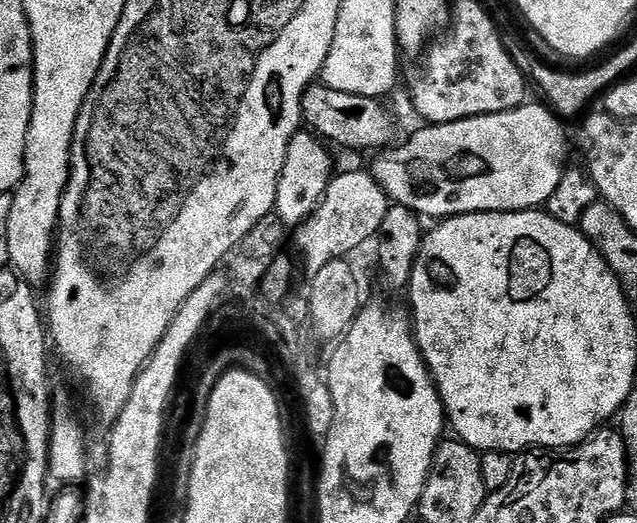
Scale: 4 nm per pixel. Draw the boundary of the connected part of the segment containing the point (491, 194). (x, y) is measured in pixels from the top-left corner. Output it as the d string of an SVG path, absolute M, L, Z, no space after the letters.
M526 103L518 109L512 109L506 113L468 117L462 121L443 123L442 125L426 124L419 132L412 134L406 140L409 141L406 145L399 146L400 144L398 144L396 147L386 148L374 156L377 158L374 159L373 166L371 166L373 178L385 194L388 195L392 204L407 207L412 213L417 214L422 219L428 219L428 217L444 219L447 217L458 217L464 213L519 213L523 209L536 209L544 206L549 200L551 191L555 191L555 187L559 187L559 179L565 173L567 162L565 162L565 129L561 126L564 124L558 120L552 109L544 104L541 105Z

